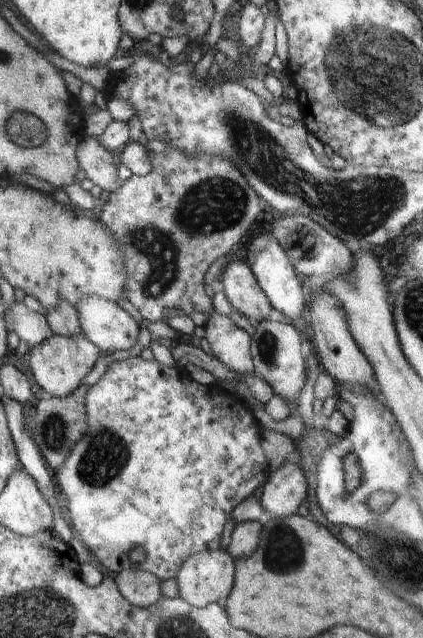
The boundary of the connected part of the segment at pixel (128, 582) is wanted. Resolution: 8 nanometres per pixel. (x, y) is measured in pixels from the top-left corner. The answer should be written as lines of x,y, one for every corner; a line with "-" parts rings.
126,569
118,573
116,584
123,597
134,606
147,608
153,606
161,597
161,580
150,571

